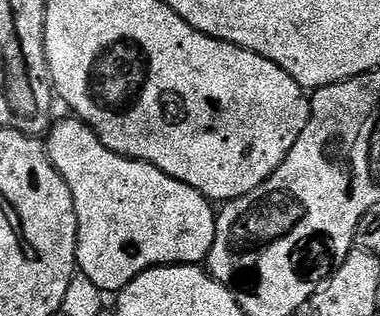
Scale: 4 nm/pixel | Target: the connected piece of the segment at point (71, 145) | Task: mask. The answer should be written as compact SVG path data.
M66 116L51 130L51 135L45 138L47 154L51 157L51 162L57 168L59 175L69 184L69 192L73 192L73 208L77 212L77 270L78 273L84 274L93 280L93 284L104 292L118 292L124 290L128 284L138 275L144 274L147 270L152 270L155 266L189 266L199 264L207 257L207 253L213 248L215 239L215 219L217 217L216 207L210 198L207 198L197 188L189 188L189 184L181 184L181 180L173 180L161 168L157 168L148 162L138 162L136 158L123 158L119 154L114 154L104 142L81 119L74 116Z

